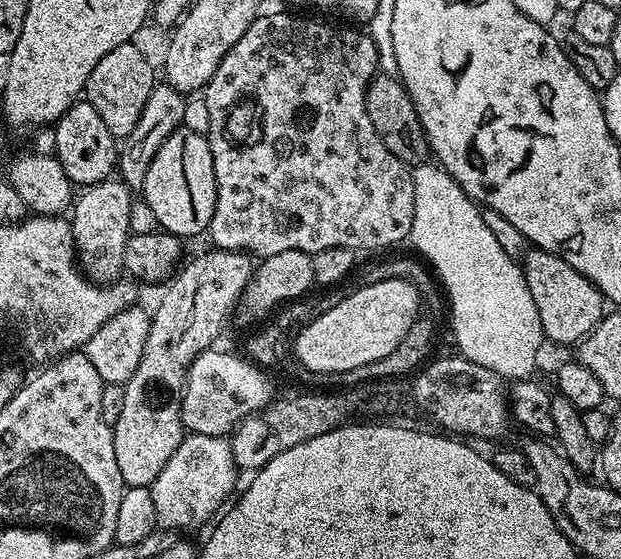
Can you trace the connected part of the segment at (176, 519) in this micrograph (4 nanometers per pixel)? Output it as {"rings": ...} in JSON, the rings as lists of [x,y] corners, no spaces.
{"rings":[[[187,434],[176,453],[172,453],[168,465],[160,469],[160,477],[156,477],[156,481],[149,486],[152,501],[156,501],[159,528],[167,527],[168,530],[182,533],[185,527],[198,527],[206,522],[209,524],[219,514],[218,506],[235,494],[234,482],[238,475],[240,468],[234,463],[229,438]]]}

